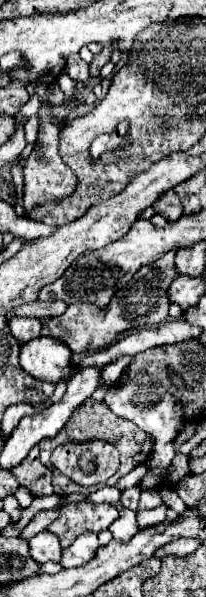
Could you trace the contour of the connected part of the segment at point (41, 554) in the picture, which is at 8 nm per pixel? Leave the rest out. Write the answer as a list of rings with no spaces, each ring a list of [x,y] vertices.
[[[44,530],[40,534],[36,534],[34,538],[30,538],[30,556],[36,562],[48,562],[48,560],[60,560],[62,556],[62,546],[58,536],[54,536],[52,532]]]

